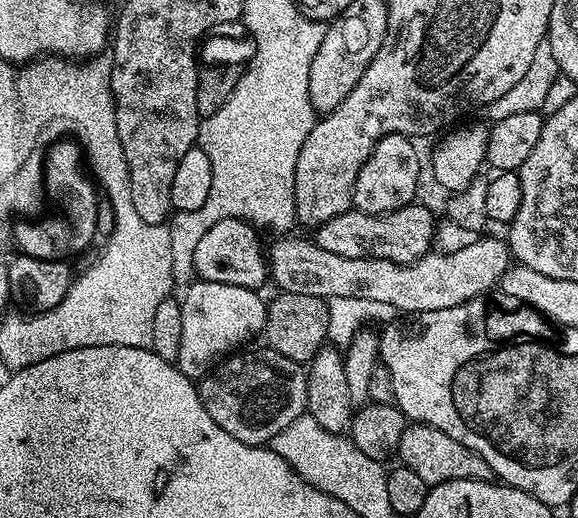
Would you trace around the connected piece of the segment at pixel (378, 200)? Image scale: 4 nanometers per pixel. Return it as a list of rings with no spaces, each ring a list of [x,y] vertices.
[[[387,135],[372,145],[366,165],[358,173],[352,186],[353,208],[371,215],[385,215],[402,209],[417,198],[416,186],[420,183],[420,155],[407,135]]]

